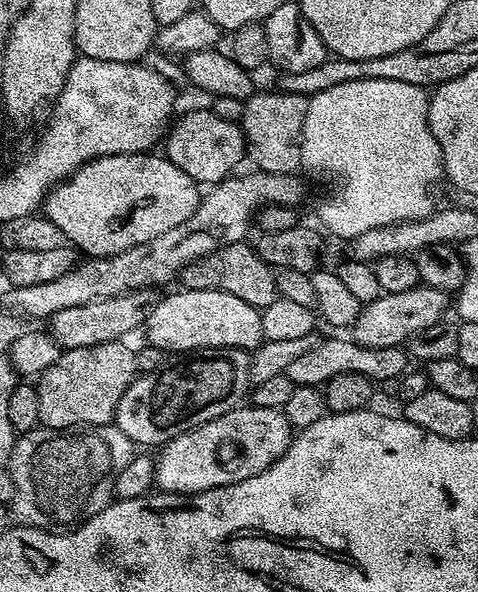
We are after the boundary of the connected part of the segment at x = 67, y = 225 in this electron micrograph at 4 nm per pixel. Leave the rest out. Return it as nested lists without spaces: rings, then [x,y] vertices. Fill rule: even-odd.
[[[158,152],[122,153],[98,157],[85,163],[72,177],[56,185],[43,202],[42,212],[57,227],[61,227],[64,238],[80,254],[87,257],[108,257],[121,251],[129,251],[129,247],[137,247],[137,243],[146,243],[148,239],[157,239],[157,235],[185,223],[193,211],[197,211],[201,200],[201,189],[197,182],[181,167],[177,167],[165,155],[158,157]]]

